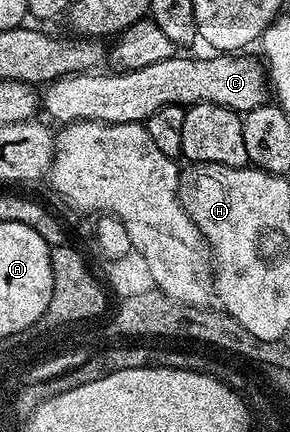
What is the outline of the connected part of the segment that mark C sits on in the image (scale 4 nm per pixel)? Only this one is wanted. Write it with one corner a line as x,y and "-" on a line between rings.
176,54
169,57
165,62
153,62
153,66
141,66
132,72
118,71
113,76
95,76
99,74
72,74
70,76
62,76
59,80
52,80
42,89
41,92
41,108
45,113
48,112
53,119
59,120
60,125
74,124
77,120
96,120
97,122
105,122
106,124
143,124
150,116
157,114
157,110
161,110
165,106
173,106
174,104
182,104
190,106
193,104
216,104
217,106
225,106
231,108
234,112
246,114
252,112
260,104
268,103
269,100
269,73
262,59
247,56
251,54
211,54
208,60
194,60
191,56
182,56

